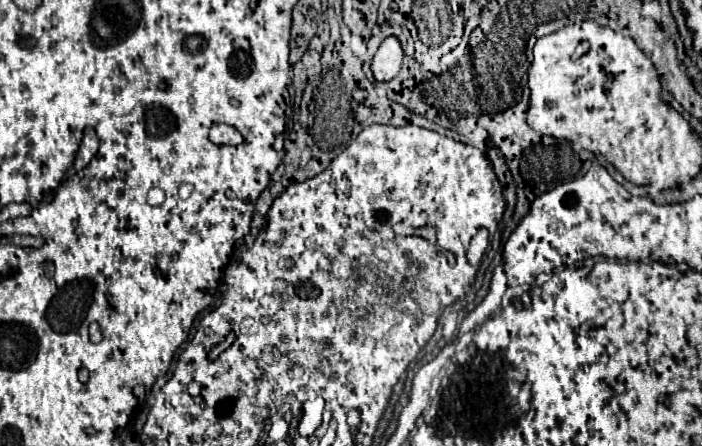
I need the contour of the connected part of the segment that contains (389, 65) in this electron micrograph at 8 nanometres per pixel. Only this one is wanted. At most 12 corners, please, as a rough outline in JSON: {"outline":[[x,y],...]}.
{"outline":[[386,37],[372,59],[376,81],[398,75],[402,47]]}

